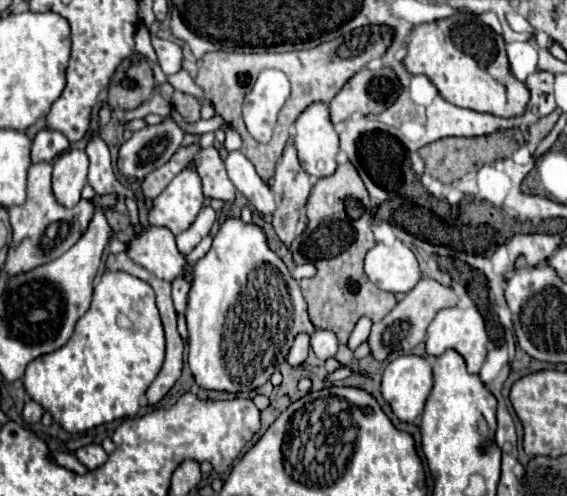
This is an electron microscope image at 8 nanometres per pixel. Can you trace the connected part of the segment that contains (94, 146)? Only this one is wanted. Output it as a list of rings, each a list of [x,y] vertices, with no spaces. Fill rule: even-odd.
[[[94,132],[90,136],[90,140],[86,144],[86,154],[90,158],[88,184],[96,190],[96,194],[98,196],[108,196],[108,194],[124,196],[126,188],[118,182],[118,178],[116,178],[116,174],[112,170],[112,160],[110,160],[108,146],[98,136],[98,132]]]

